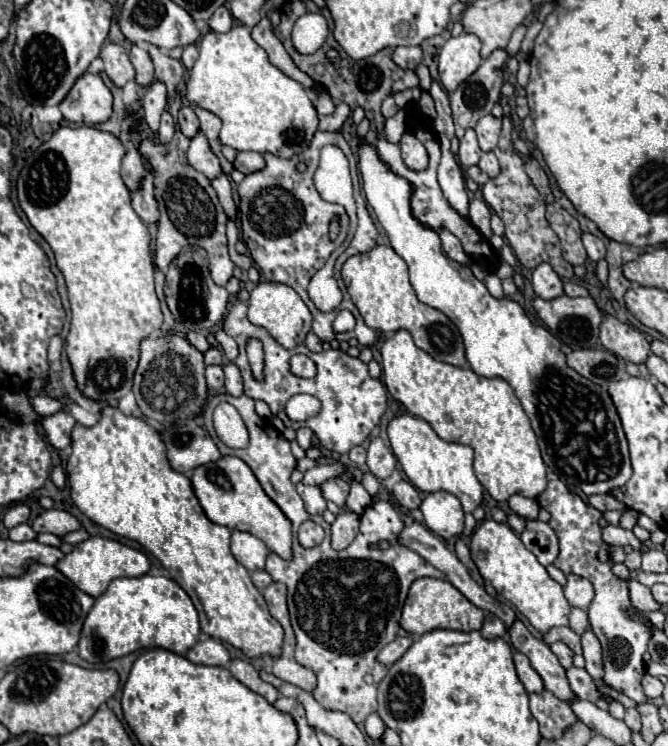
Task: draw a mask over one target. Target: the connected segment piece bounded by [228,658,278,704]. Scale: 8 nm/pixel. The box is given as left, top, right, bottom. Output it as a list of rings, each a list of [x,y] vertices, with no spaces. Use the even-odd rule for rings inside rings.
[[[234,658],[234,660],[228,664],[228,670],[230,670],[242,684],[246,684],[252,692],[264,696],[270,704],[278,698],[278,690],[276,690],[272,684],[264,682],[264,680],[258,676],[256,668],[254,668],[250,662],[240,660],[240,658]]]

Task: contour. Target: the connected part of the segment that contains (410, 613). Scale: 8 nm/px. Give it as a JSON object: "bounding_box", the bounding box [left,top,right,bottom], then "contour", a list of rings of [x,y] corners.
{"bounding_box":[400,578,484,634],"contour":[[[418,578],[412,582],[408,598],[402,608],[402,620],[400,626],[408,634],[426,634],[430,630],[438,628],[450,628],[450,630],[480,630],[484,620],[484,612],[474,606],[462,592],[458,592],[448,580],[436,580],[436,578]]]}

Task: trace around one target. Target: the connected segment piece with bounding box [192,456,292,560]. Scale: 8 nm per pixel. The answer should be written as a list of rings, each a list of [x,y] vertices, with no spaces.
[[[224,456],[216,462],[198,466],[192,474],[194,492],[206,512],[206,516],[214,524],[222,524],[230,530],[242,530],[258,536],[264,544],[284,560],[292,560],[292,524],[284,516],[284,512],[274,504],[260,482],[256,480],[254,472],[248,464],[236,456]]]

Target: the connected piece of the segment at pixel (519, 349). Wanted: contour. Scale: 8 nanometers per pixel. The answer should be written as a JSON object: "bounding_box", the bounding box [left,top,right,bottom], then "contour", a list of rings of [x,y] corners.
{"bounding_box":[358,140,632,496],"contour":[[[364,140],[358,144],[358,170],[362,176],[368,204],[374,208],[380,224],[384,226],[392,248],[396,250],[398,256],[406,260],[410,268],[410,282],[416,290],[418,300],[444,312],[458,326],[464,338],[466,358],[476,374],[486,378],[500,376],[512,386],[526,416],[530,418],[532,430],[538,436],[538,446],[542,450],[542,458],[546,466],[550,466],[560,476],[560,480],[580,488],[586,496],[608,494],[612,488],[624,486],[632,476],[632,466],[630,466],[626,436],[624,436],[624,430],[610,394],[602,386],[594,384],[592,380],[586,380],[576,370],[572,370],[566,364],[566,354],[560,350],[560,340],[552,336],[544,326],[532,324],[518,302],[510,298],[500,298],[500,300],[494,298],[484,286],[484,282],[480,282],[472,274],[470,266],[460,266],[458,262],[450,260],[446,252],[442,252],[442,244],[436,230],[424,226],[412,214],[412,206],[410,206],[412,184],[406,178],[394,174],[388,168],[388,164],[380,160],[374,144],[368,144]]]}

